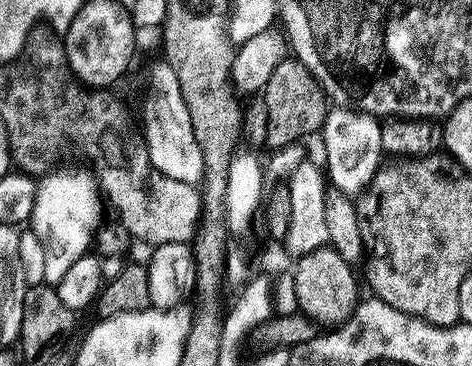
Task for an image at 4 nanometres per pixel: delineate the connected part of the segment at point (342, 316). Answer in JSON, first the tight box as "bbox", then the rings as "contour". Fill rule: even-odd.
{"bbox":[291,246,358,326],"contour":[[[330,246],[319,248],[318,250],[310,250],[310,254],[299,257],[295,261],[296,268],[291,269],[293,276],[293,290],[296,291],[296,306],[303,315],[310,320],[315,320],[322,326],[339,326],[345,320],[351,317],[356,310],[358,303],[358,295],[356,296],[356,276],[353,265],[346,262],[346,258],[342,258],[342,254],[338,254],[338,250],[334,250]]]}

